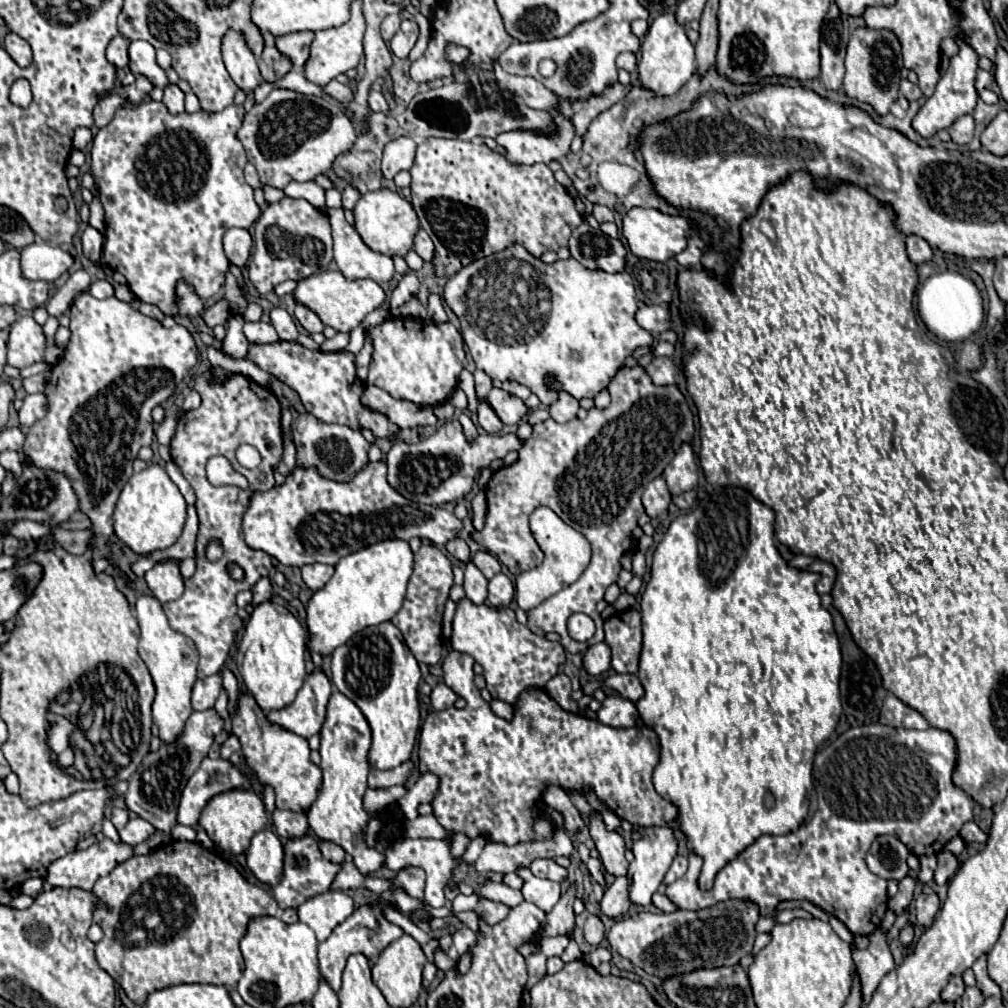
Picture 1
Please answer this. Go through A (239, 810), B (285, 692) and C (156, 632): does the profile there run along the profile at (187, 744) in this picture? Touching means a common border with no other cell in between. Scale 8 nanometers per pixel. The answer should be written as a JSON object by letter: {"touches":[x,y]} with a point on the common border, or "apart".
{"A":"apart","B":"apart","C":{"touches":[181,730]}}

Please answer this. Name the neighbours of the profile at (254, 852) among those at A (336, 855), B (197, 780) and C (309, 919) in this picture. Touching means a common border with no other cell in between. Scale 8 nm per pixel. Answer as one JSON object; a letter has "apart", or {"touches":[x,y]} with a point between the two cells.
{"A":"apart","B":"apart","C":"apart"}

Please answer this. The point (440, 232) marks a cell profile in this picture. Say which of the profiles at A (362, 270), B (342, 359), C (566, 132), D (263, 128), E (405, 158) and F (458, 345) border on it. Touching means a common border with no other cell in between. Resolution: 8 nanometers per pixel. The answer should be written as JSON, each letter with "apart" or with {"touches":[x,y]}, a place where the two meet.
{"A":"apart","B":"apart","C":{"touches":[521,164]},"D":"apart","E":{"touches":[414,157]},"F":"apart"}

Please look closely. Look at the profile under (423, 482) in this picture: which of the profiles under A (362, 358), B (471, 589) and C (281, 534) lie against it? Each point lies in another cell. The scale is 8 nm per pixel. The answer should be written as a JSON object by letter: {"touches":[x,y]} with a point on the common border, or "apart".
{"A":"apart","B":"apart","C":{"touches":[405,496]}}

